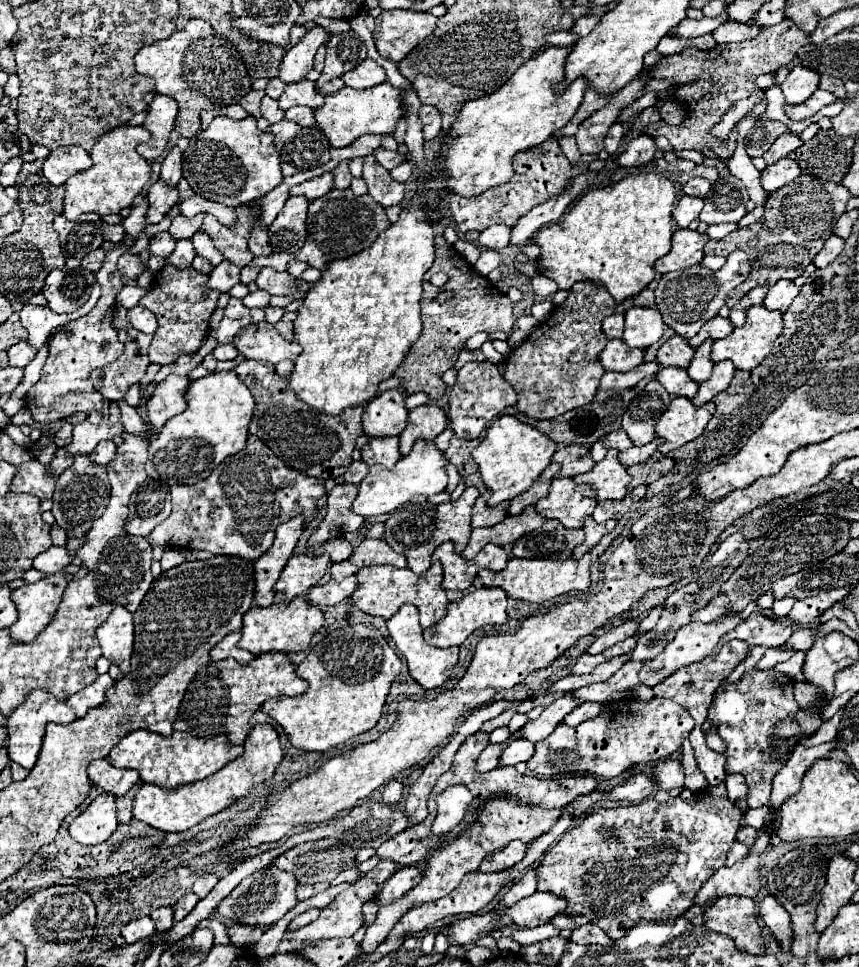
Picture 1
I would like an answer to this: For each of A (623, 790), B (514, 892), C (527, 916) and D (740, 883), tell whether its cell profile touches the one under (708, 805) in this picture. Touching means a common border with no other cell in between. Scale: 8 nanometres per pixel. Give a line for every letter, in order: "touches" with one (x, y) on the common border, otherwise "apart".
A: touches (639, 801)
B: touches (537, 876)
C: touches (558, 895)
D: touches (704, 882)

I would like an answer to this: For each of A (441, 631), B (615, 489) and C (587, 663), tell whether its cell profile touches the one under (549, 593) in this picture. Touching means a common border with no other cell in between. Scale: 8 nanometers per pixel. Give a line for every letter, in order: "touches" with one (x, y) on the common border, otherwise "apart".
A: touches (499, 588)
B: apart
C: apart

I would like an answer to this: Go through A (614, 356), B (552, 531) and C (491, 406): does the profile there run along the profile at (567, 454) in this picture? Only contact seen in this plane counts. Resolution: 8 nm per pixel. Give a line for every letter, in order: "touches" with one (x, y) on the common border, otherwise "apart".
A: apart
B: apart
C: apart

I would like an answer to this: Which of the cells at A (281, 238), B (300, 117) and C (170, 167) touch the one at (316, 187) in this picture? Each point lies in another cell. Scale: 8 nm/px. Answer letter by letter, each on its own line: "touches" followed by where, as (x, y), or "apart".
A: touches (301, 196)
B: apart
C: apart

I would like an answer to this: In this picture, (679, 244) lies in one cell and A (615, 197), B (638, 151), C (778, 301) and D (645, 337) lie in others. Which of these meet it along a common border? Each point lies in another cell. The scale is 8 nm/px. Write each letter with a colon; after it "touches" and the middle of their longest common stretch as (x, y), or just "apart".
A: touches (664, 254)
B: apart
C: apart
D: apart

